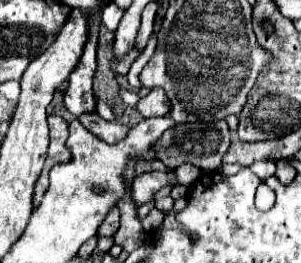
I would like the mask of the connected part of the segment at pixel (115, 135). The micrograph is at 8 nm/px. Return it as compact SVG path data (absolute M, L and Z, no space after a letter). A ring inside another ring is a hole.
M96 113L83 114L79 118L80 122L96 137L100 137L104 143L118 143L128 135L130 125L114 125L104 121L100 115Z

